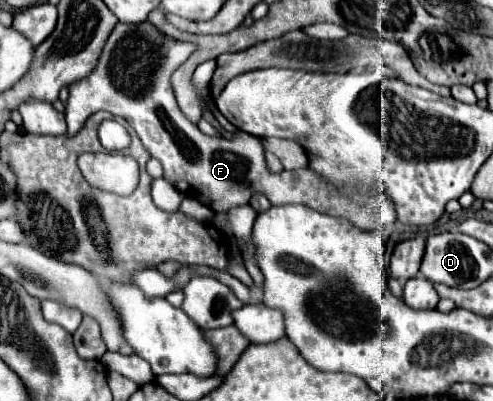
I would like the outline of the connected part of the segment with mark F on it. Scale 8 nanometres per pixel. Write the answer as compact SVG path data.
M147 21L143 25L119 25L117 23L115 31L111 33L111 37L101 53L97 67L91 71L89 77L85 77L83 81L77 81L77 85L69 87L69 99L67 99L67 109L65 109L65 121L67 121L65 135L73 137L77 133L77 125L85 123L89 115L93 115L97 111L111 111L115 117L123 117L135 129L137 137L141 139L143 147L151 153L151 157L161 161L165 181L169 181L177 191L185 193L185 197L191 197L191 199L197 199L199 203L205 203L217 215L229 213L233 207L247 205L255 193L261 193L275 207L289 205L289 203L291 205L307 205L319 213L341 217L361 231L377 229L377 221L365 209L357 207L349 199L335 193L335 189L331 189L327 183L323 183L317 175L313 175L311 169L305 167L303 171L295 171L295 173L293 171L283 171L283 173L269 171L259 137L251 137L249 133L243 133L243 131L239 131L235 135L235 139L207 137L197 129L197 125L191 125L183 117L183 113L179 113L179 107L175 105L175 97L173 97L171 85L169 85L169 75L173 73L173 69L177 69L177 65L181 65L191 55L193 49L195 47L191 43L177 43L177 41L163 37Z

